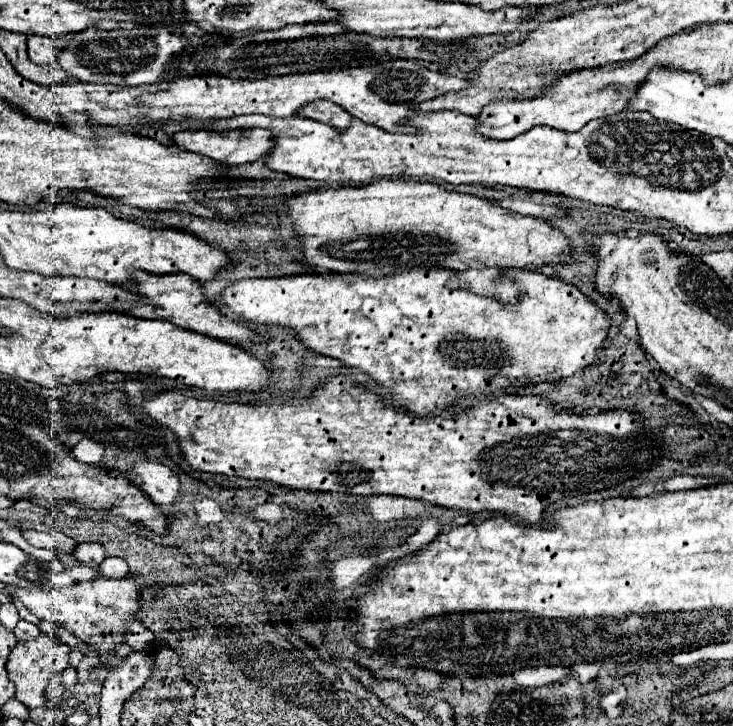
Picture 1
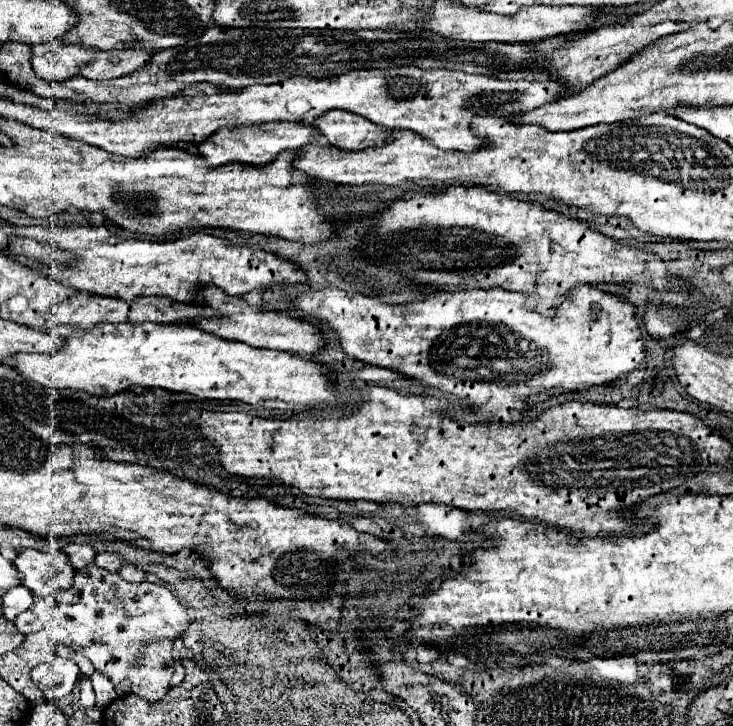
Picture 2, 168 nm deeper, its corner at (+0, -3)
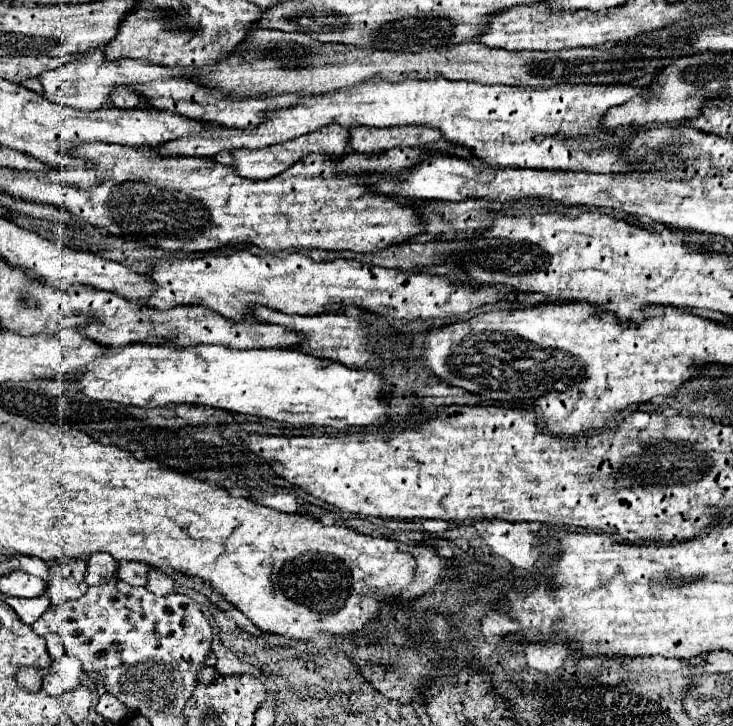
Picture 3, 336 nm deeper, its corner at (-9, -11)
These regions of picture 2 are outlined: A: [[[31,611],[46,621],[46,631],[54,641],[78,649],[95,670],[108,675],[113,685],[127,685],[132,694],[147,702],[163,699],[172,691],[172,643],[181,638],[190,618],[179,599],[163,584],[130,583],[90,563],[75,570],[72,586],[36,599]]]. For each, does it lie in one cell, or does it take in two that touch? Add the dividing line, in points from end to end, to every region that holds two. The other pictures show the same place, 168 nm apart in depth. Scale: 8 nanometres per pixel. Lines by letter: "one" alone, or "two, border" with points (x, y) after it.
A: one

